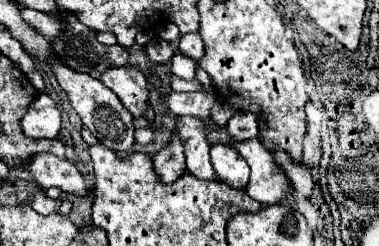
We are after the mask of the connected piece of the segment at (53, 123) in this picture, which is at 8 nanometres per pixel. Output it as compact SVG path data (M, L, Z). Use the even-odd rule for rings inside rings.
M47 93L39 95L31 103L29 113L23 117L21 125L27 137L55 139L61 129L61 117L59 117L59 109L55 107L55 101Z

